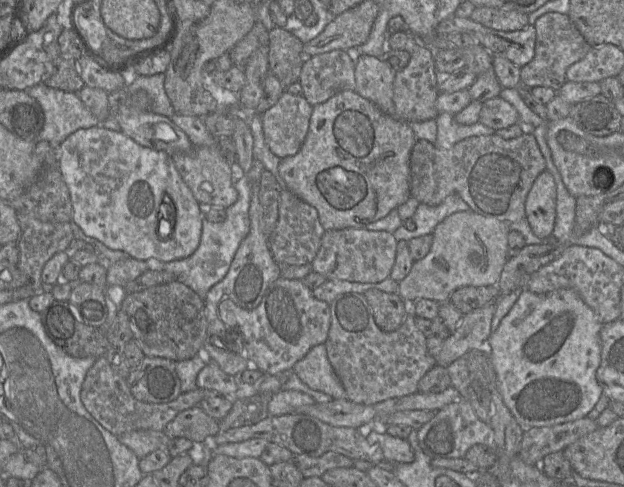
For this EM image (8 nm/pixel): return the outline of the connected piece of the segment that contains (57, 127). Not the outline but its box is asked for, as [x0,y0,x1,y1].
[26,82,99,147]

